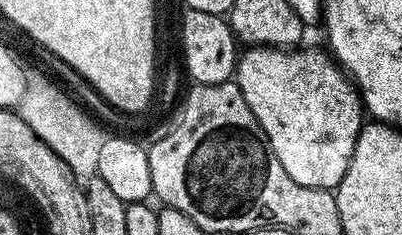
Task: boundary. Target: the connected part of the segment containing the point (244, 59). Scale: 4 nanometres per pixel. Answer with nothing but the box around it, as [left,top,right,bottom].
[234,46,366,190]

